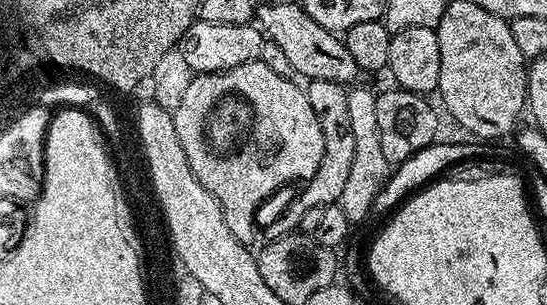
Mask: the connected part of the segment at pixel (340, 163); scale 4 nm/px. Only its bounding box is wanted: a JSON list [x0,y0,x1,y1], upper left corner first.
[264,79,355,239]

